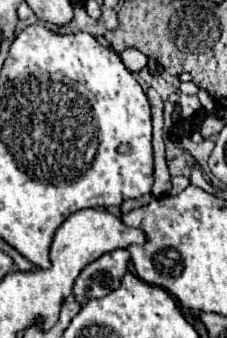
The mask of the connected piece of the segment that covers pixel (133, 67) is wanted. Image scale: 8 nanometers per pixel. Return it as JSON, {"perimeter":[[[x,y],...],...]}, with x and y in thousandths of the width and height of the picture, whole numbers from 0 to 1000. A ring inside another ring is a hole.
{"perimeter":[[[551,145],[533,157],[533,180],[577,216],[612,216],[648,192],[648,169],[612,145]]]}

